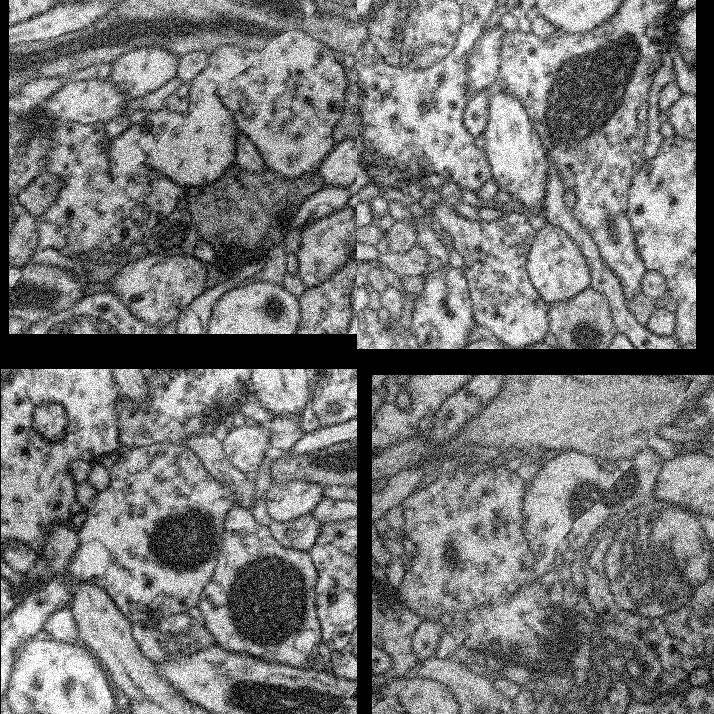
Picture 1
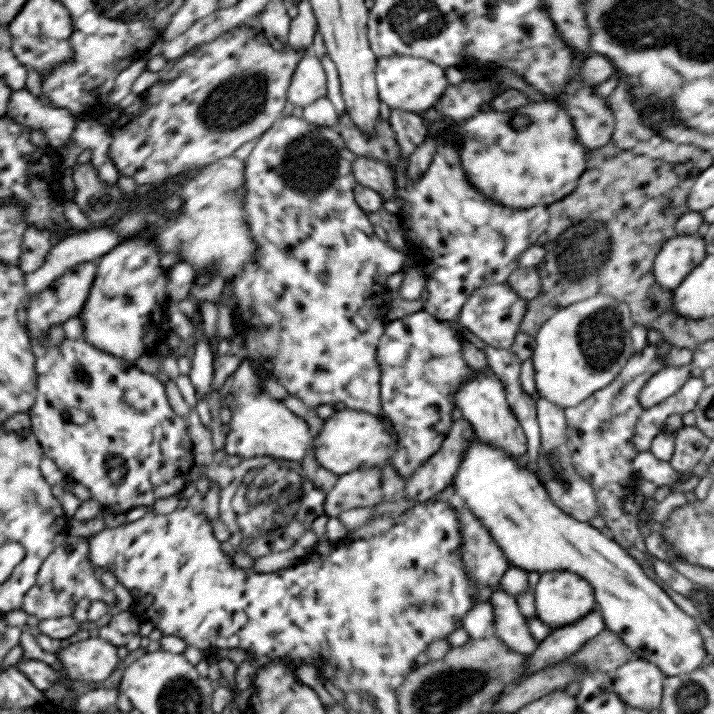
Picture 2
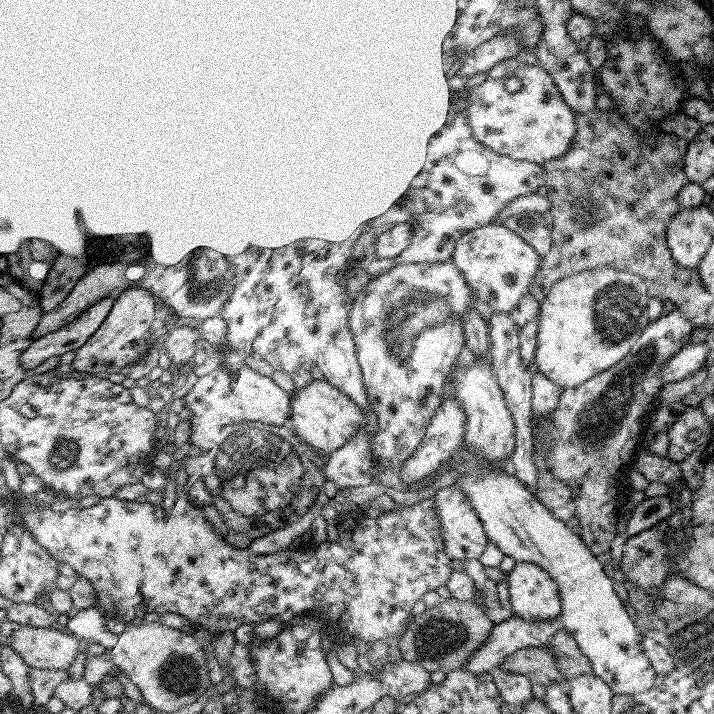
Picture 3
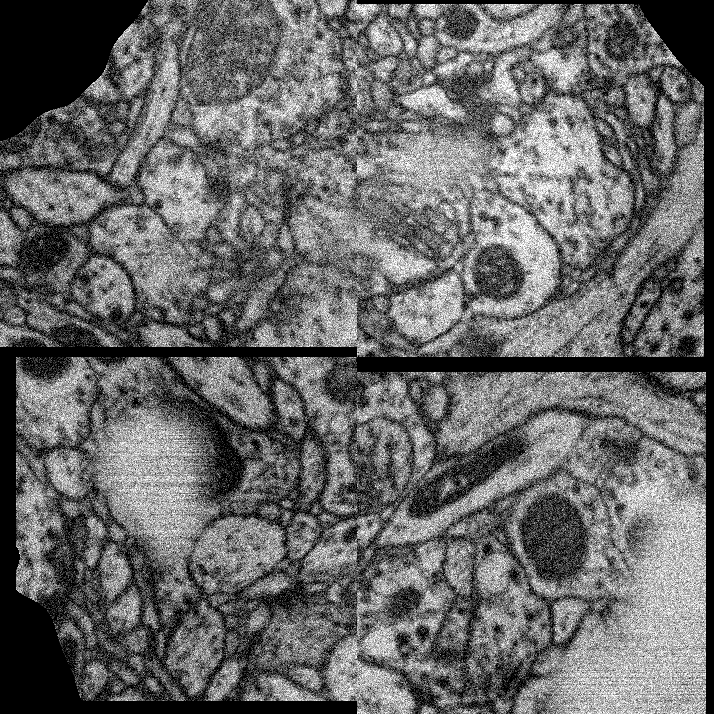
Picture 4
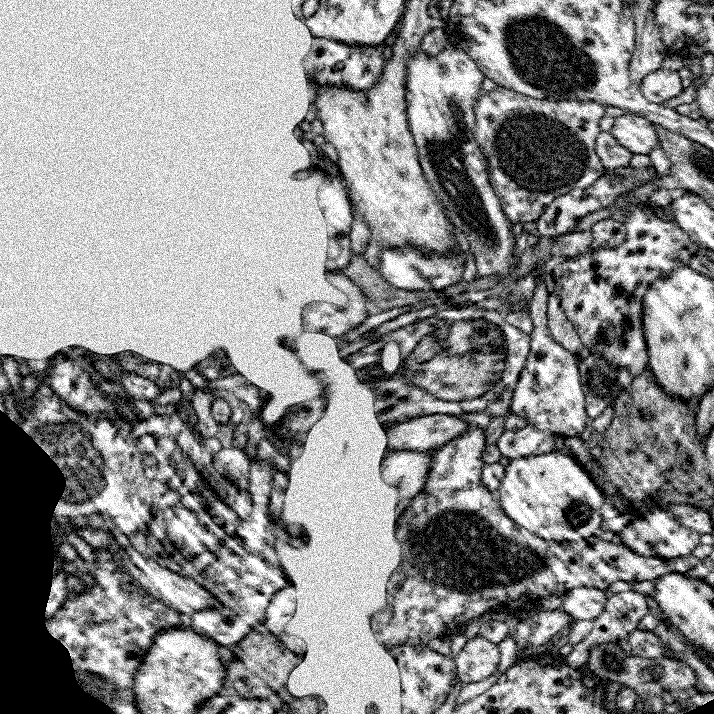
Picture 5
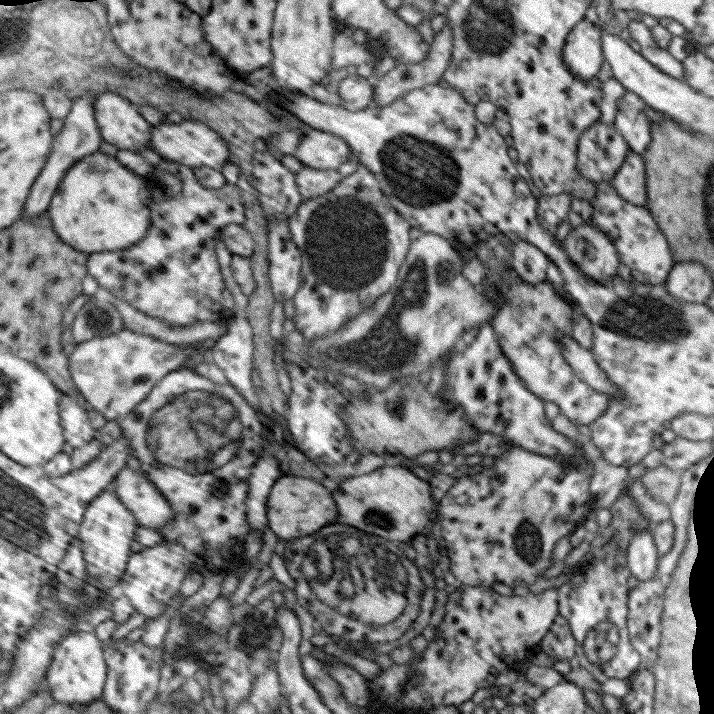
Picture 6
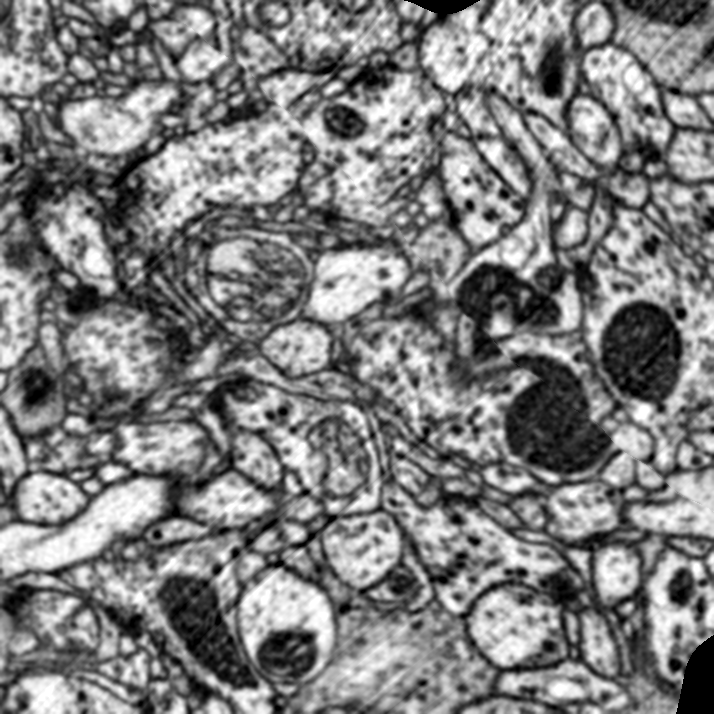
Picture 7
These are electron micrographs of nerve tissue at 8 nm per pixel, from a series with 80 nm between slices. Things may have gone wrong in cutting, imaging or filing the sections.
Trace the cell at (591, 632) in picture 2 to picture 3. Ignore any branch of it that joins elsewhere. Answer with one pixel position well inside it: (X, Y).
(516, 633)

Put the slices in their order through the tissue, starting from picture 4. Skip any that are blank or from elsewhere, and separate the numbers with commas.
4, 1, 5, 6, 7, 3, 2

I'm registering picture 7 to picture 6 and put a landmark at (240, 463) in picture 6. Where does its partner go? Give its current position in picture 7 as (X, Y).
(324, 406)

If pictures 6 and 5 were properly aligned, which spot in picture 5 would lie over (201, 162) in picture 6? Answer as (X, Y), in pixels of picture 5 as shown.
(678, 214)

